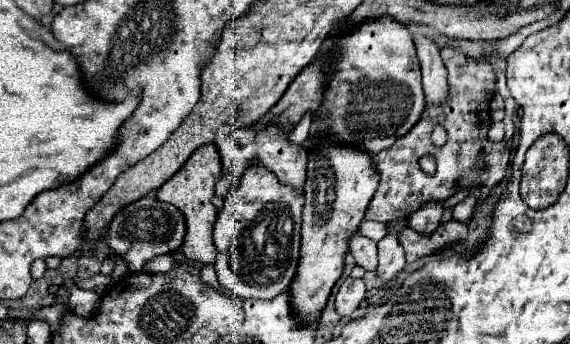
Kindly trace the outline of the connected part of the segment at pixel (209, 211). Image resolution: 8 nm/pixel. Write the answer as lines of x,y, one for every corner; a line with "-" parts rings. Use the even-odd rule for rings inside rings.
205,144
197,148
191,158
185,162
185,166
157,190
157,198
163,202
169,202
177,206
185,214
187,234
181,246
181,252
187,260
197,264
213,264
217,256
217,248
213,246
213,224
217,218
217,210
211,204
211,196
215,194
215,182
221,176
221,158
215,148
215,144

